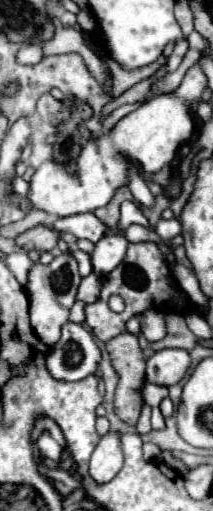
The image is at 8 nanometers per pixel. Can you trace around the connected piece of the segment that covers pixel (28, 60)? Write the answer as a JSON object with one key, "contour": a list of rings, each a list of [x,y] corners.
{"contour":[[[27,44],[17,54],[19,64],[37,64],[41,58],[43,58],[43,48],[39,44]]]}

